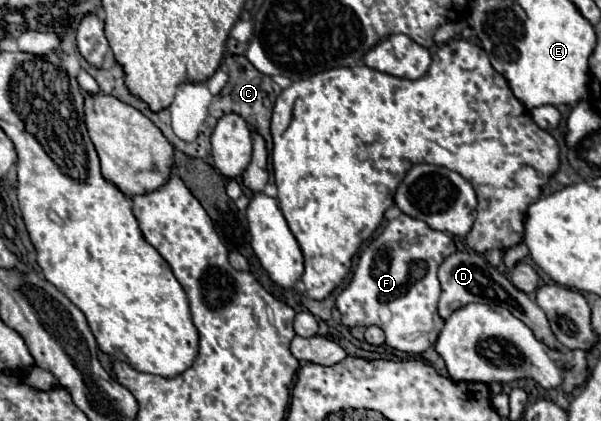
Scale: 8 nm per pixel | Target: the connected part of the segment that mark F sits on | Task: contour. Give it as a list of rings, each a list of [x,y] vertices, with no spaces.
[[[404,213],[392,219],[384,231],[362,249],[350,283],[336,297],[342,323],[348,327],[376,325],[384,331],[388,347],[410,355],[422,355],[434,345],[444,325],[436,309],[436,271],[454,251],[454,241],[446,233],[430,229],[424,221]]]

